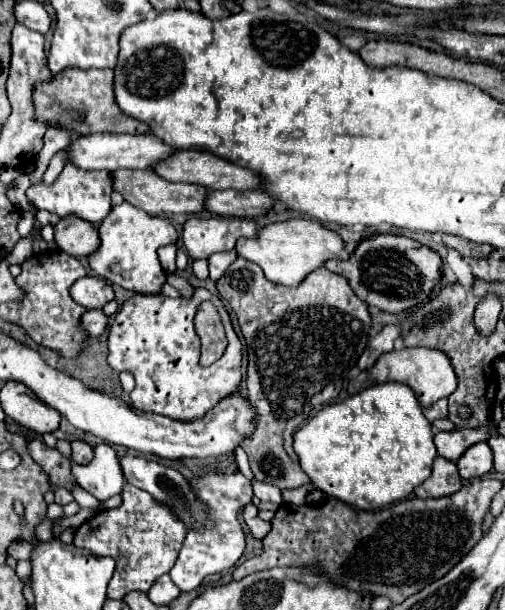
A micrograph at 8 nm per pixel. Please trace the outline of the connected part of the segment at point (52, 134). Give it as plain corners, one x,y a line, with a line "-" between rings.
53,126
47,128
47,134
45,134
45,146
43,146
41,154
37,156
37,168
35,168
35,172
31,174
31,184
41,182
39,178
43,176
43,172
45,172
45,168
47,168
51,156
53,156
55,152
63,150
65,144
71,142
71,138
73,138
73,134
69,134
69,132
65,132
65,130
59,130
59,128
53,128

